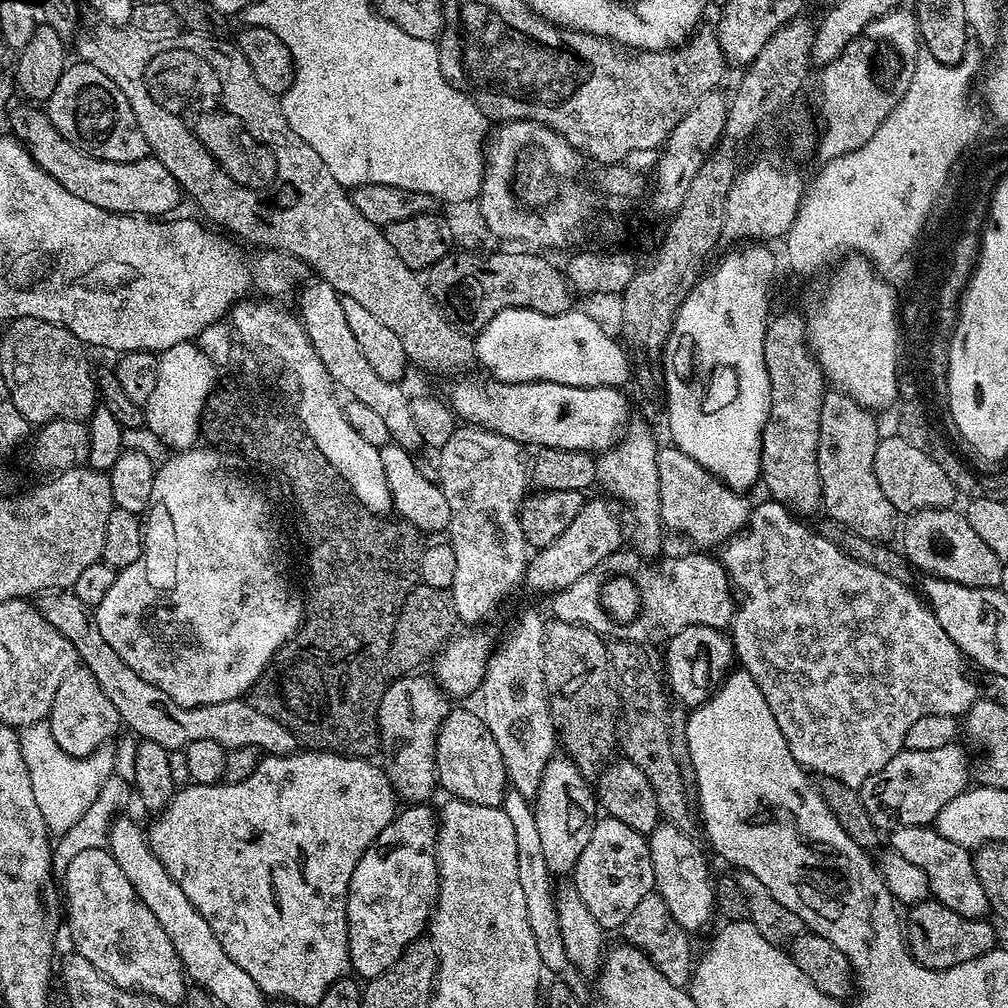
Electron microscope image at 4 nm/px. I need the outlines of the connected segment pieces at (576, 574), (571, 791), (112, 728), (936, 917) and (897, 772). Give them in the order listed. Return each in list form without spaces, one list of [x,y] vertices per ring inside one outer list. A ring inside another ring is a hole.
[[[585,499],[582,510],[578,510],[578,518],[554,538],[552,544],[539,549],[529,559],[526,571],[526,584],[536,592],[555,594],[561,592],[566,586],[578,582],[582,574],[590,574],[594,566],[598,566],[615,552],[621,551],[626,540],[626,528],[620,525],[620,516],[616,513],[617,505],[611,499],[604,500]]]
[[[566,754],[553,756],[534,797],[534,822],[538,822],[542,854],[546,854],[546,866],[550,866],[553,877],[575,873],[578,858],[586,848],[586,842],[590,842],[597,819],[598,801],[589,777],[581,774]]]
[[[77,666],[70,674],[66,674],[66,678],[62,678],[46,723],[58,746],[66,754],[77,757],[90,756],[105,747],[109,743],[108,739],[113,735],[112,740],[122,728],[118,710],[114,710],[114,705],[110,698],[106,698],[102,686],[98,686],[94,674],[90,674],[83,666]]]
[[[934,898],[911,905],[907,912],[902,924],[907,951],[915,963],[929,970],[943,970],[962,962],[970,962],[997,947],[996,932],[987,924],[987,919],[962,918],[962,914],[954,914],[954,910],[942,906]]]
[[[953,742],[937,750],[901,749],[876,775],[871,775],[859,788],[863,805],[880,830],[897,827],[923,827],[933,823],[946,802],[969,787],[972,765],[965,750]]]

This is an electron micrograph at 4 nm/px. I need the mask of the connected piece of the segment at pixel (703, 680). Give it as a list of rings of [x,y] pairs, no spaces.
[[[686,626],[671,633],[667,639],[664,668],[668,671],[666,684],[671,695],[676,695],[687,706],[706,703],[708,697],[724,683],[724,677],[733,667],[734,649],[731,639],[721,629],[710,626]]]

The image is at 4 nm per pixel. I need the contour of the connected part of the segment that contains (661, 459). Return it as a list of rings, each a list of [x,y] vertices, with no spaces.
[[[675,446],[661,447],[656,454],[658,462],[658,494],[660,519],[665,529],[673,528],[693,540],[693,545],[704,550],[722,546],[729,538],[743,532],[753,505],[743,491],[728,488],[710,470],[706,470],[690,454]]]

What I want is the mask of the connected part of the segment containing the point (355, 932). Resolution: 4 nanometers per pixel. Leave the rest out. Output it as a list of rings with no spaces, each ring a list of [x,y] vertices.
[[[416,804],[405,812],[403,809],[382,830],[355,866],[347,894],[347,942],[349,965],[357,977],[369,980],[380,976],[398,960],[406,948],[425,935],[436,893],[440,891],[440,870],[436,862],[437,827],[438,812],[435,807]]]

